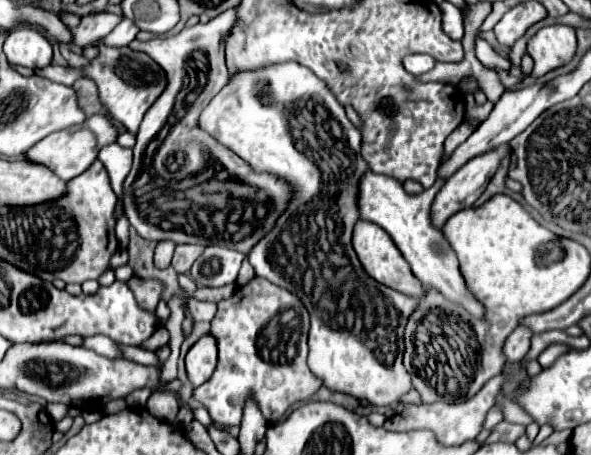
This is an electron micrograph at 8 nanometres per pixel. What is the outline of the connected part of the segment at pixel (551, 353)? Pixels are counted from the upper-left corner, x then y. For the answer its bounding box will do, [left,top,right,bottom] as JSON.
[537,343,571,367]

